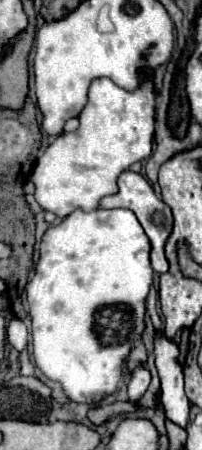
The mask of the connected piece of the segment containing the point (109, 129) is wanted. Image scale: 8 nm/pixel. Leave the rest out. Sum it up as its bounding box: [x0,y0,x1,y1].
[32,71,156,217]

